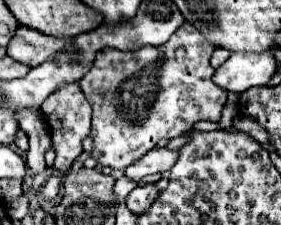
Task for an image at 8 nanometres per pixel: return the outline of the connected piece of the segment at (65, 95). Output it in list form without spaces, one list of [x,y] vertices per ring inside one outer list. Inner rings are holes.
[[[66,83],[60,89],[56,89],[42,105],[42,113],[46,117],[46,123],[50,127],[50,137],[52,137],[52,149],[56,153],[54,167],[60,173],[66,173],[66,169],[72,165],[72,161],[82,153],[82,139],[90,135],[90,117],[92,117],[92,107],[88,99],[84,97],[80,85]]]

